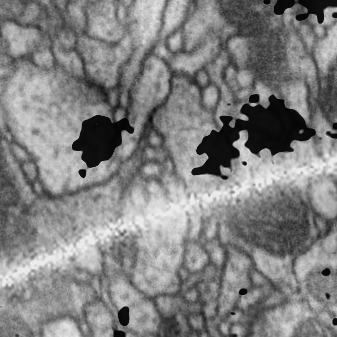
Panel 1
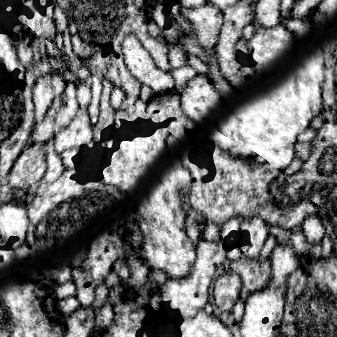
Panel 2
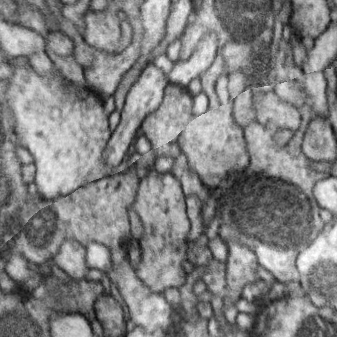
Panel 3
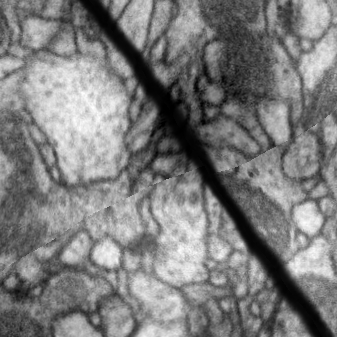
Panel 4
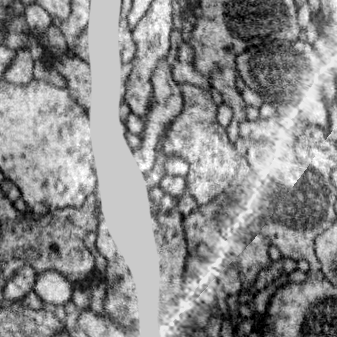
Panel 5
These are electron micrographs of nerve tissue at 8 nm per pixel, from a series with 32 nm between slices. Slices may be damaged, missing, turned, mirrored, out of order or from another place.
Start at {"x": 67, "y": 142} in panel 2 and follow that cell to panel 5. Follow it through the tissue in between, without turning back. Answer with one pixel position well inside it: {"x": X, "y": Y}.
{"x": 264, "y": 129}

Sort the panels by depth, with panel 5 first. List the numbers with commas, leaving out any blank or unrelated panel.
5, 4, 1, 3, 2

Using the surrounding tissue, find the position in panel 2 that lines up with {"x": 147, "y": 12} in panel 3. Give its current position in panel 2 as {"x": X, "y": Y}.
{"x": 214, "y": 26}

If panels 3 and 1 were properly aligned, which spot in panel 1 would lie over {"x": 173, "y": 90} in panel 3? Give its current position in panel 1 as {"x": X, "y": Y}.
{"x": 180, "y": 82}

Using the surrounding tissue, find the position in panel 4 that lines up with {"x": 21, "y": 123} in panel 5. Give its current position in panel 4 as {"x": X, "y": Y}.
{"x": 63, "y": 88}

